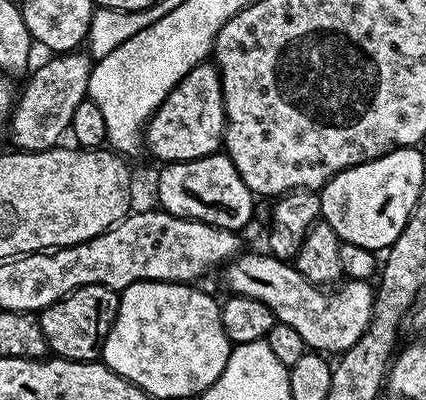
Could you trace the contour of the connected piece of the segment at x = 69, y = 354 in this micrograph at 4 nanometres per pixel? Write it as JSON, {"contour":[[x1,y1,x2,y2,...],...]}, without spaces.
{"contour":[[104,284,81,286,38,313,39,325,47,339,47,347,64,360,95,362,102,357,105,338,117,318,120,293]]}

